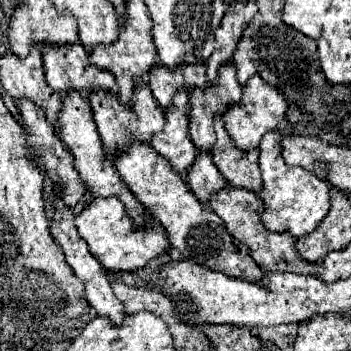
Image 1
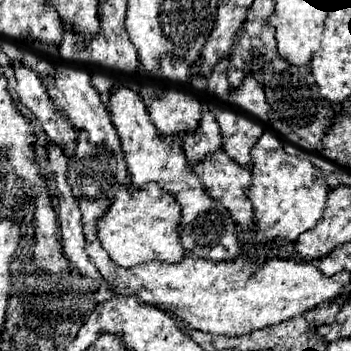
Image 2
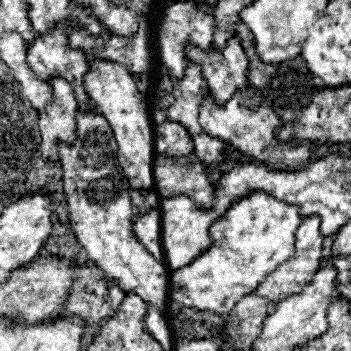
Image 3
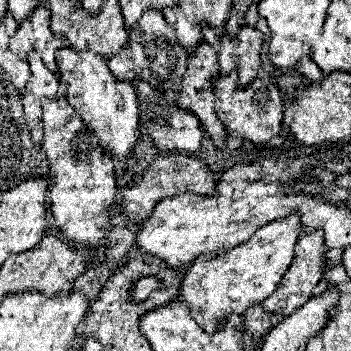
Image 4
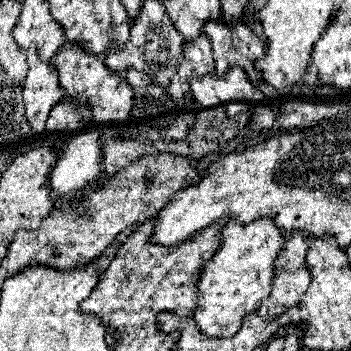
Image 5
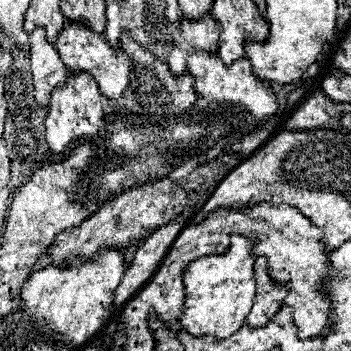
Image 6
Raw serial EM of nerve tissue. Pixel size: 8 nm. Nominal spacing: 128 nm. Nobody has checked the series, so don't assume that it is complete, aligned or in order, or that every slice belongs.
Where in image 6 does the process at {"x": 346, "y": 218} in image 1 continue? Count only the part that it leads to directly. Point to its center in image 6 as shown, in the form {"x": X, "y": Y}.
{"x": 270, "y": 296}

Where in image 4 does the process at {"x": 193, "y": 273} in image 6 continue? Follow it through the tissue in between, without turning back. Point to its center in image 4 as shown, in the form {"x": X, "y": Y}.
{"x": 219, "y": 286}

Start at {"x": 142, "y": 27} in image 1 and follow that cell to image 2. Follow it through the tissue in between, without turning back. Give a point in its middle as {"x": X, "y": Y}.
{"x": 111, "y": 58}

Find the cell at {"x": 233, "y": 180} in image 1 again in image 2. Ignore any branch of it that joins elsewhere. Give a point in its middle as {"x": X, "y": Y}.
{"x": 241, "y": 130}

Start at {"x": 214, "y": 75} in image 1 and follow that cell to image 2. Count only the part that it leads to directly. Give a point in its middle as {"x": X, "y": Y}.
{"x": 231, "y": 15}

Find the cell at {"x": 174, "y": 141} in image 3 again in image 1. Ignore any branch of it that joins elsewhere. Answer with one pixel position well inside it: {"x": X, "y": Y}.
{"x": 204, "y": 178}

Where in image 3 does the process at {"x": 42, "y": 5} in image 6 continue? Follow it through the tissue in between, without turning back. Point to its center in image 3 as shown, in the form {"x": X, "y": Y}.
{"x": 50, "y": 56}

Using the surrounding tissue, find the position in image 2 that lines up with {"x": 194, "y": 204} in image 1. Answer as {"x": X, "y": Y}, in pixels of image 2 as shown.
{"x": 200, "y": 189}

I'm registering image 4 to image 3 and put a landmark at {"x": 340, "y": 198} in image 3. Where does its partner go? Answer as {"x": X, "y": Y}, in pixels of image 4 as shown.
{"x": 347, "y": 198}

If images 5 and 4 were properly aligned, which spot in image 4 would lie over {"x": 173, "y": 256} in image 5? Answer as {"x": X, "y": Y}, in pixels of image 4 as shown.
{"x": 174, "y": 264}

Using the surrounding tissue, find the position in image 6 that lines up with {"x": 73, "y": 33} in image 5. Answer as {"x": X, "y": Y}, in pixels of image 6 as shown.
{"x": 78, "y": 28}

